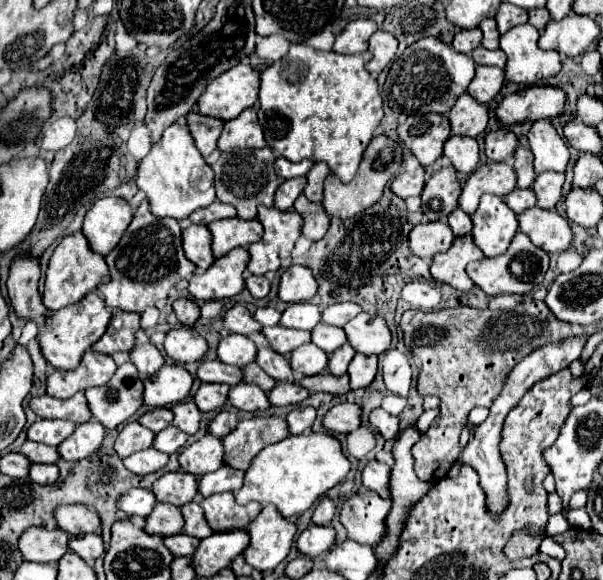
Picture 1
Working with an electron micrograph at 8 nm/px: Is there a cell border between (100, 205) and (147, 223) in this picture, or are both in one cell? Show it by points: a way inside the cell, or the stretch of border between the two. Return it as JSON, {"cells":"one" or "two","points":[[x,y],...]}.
{"cells":"two","points":[[105,257],[121,241],[125,230],[127,230],[133,219],[134,208]]}

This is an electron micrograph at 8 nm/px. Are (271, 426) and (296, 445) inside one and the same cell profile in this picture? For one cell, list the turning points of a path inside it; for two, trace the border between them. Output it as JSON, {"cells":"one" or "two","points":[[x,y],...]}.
{"cells":"two","points":[[244,471],[249,469],[253,458],[263,448],[276,444],[290,435]]}

